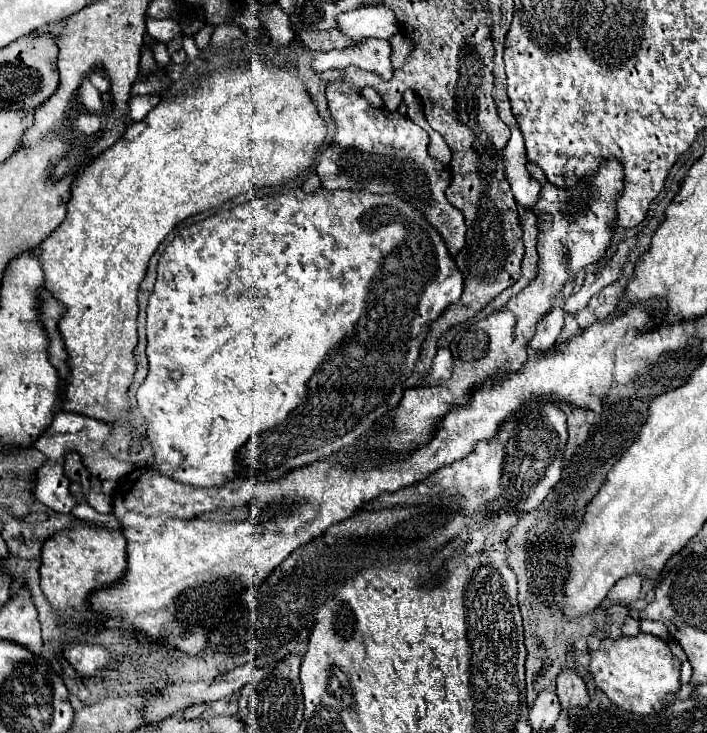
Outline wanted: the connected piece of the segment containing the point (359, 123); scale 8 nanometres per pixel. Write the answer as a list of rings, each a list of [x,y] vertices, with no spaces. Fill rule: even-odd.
[[[330,84],[326,88],[326,98],[338,130],[334,142],[320,154],[320,162],[316,162],[316,174],[320,176],[322,188],[396,194],[426,216],[426,220],[444,238],[448,252],[456,256],[466,242],[466,224],[462,212],[444,196],[452,182],[450,168],[428,154],[426,130],[400,112],[372,108],[362,92],[354,90],[354,86]]]

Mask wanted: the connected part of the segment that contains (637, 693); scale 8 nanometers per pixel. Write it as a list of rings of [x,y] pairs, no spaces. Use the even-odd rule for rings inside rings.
[[[640,632],[638,636],[620,636],[618,640],[602,640],[596,650],[590,652],[590,672],[594,676],[596,686],[622,710],[628,710],[632,714],[654,714],[658,710],[664,710],[676,700],[676,694],[680,690],[680,660],[670,652],[668,644],[652,634]]]

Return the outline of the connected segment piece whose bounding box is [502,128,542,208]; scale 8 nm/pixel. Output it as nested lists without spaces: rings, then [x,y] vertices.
[[[516,128],[512,130],[512,136],[504,148],[504,170],[506,180],[510,182],[510,188],[514,192],[514,198],[520,206],[534,208],[542,184],[534,180],[526,170],[526,150],[524,150],[524,138],[522,132]]]

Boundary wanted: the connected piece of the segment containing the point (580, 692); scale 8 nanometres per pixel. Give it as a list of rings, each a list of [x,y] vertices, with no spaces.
[[[564,670],[558,676],[556,694],[560,698],[562,708],[584,708],[590,702],[590,694],[584,680],[572,670]]]

